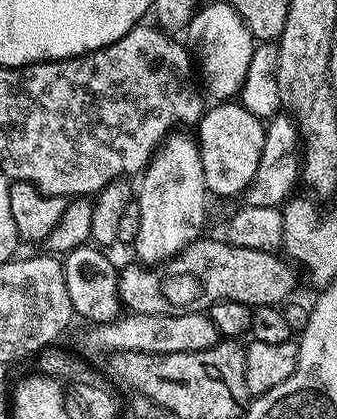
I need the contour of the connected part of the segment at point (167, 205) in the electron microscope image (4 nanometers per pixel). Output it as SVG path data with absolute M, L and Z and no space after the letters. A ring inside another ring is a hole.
M170 133L153 154L145 170L140 172L139 180L135 187L135 210L139 217L139 233L131 244L136 258L145 265L160 265L168 259L180 253L186 245L198 238L201 227L201 218L205 215L205 178L203 177L203 165L201 153L192 138L187 139L183 133Z

